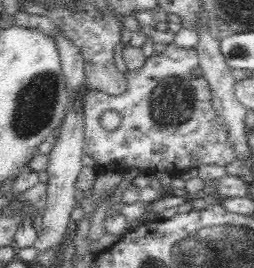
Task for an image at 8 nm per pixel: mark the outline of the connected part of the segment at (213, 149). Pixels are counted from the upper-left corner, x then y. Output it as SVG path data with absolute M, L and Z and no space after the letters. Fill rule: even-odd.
M174 43L167 45L161 53L149 56L144 66L138 70L126 71L127 88L122 94L110 96L102 91L89 89L83 106L85 155L96 161L97 170L115 171L121 168L136 167L143 172L156 173L163 178L187 172L189 169L217 165L225 167L237 157L228 145L228 135L224 125L216 119L216 111L212 104L211 88L205 79L199 63L199 54L193 48L179 48ZM106 110L114 110L120 115L120 126L108 130L100 124L100 116Z

